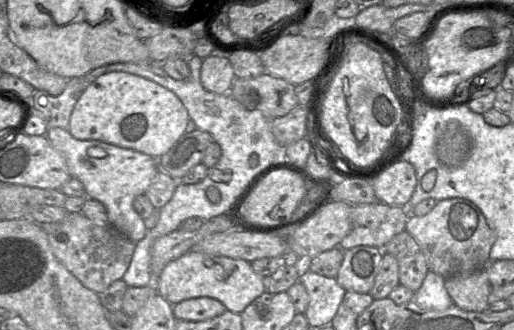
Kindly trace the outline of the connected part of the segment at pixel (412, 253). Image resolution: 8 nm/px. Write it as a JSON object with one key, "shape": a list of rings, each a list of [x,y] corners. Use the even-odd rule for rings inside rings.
{"shape":[[[404,230],[394,236],[385,245],[383,252],[389,253],[397,259],[399,265],[399,283],[414,293],[418,291],[429,271],[425,256],[418,242],[406,230]]]}

